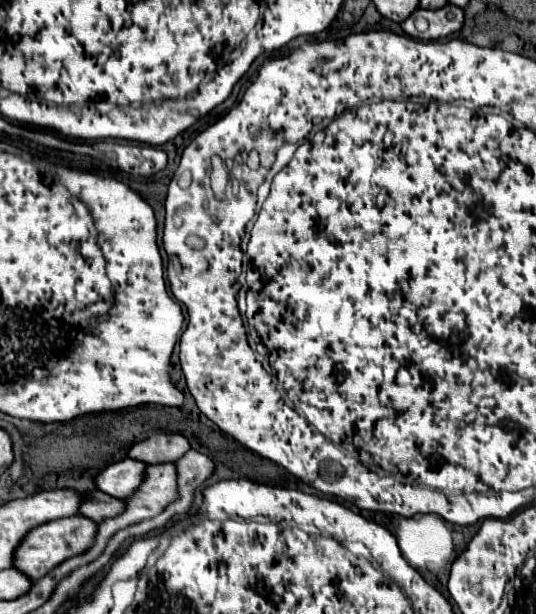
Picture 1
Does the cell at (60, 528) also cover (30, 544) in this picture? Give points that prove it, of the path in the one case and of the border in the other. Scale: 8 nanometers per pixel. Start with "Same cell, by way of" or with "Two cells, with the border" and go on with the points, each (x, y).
Same cell, by way of (35, 537)

